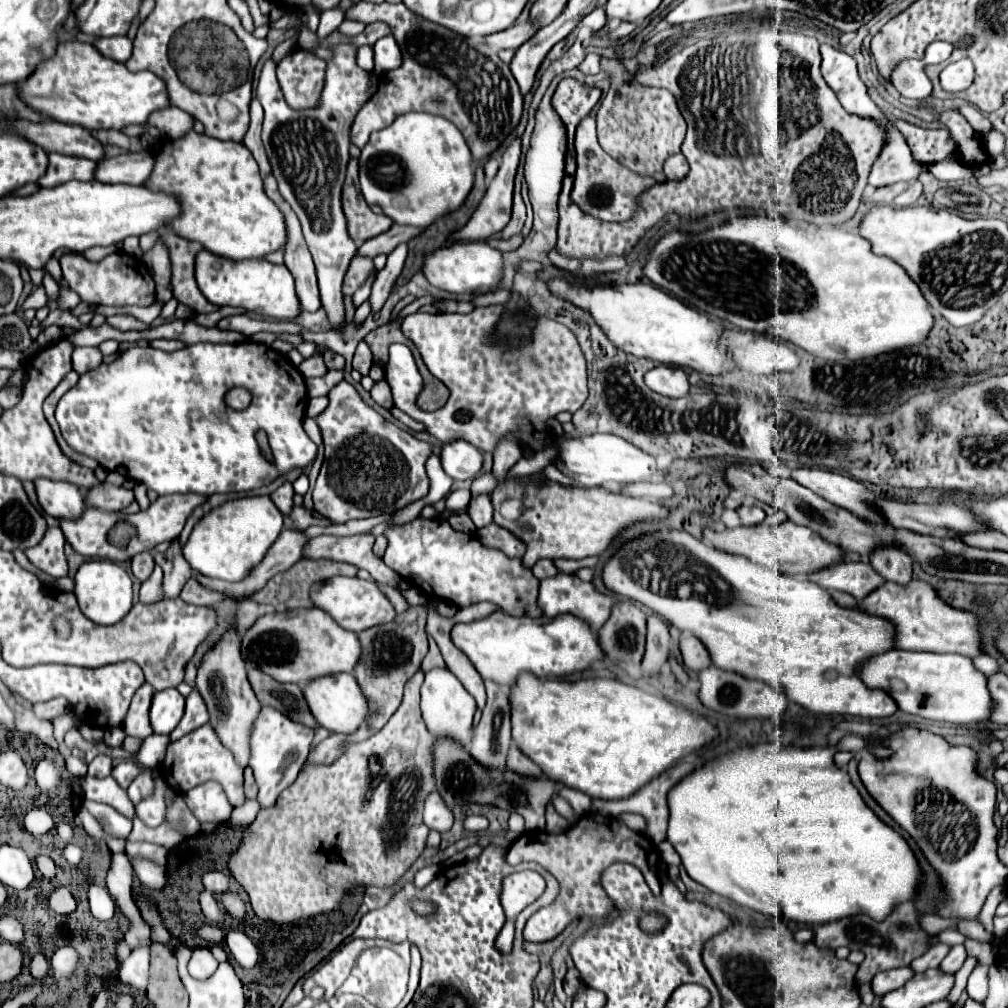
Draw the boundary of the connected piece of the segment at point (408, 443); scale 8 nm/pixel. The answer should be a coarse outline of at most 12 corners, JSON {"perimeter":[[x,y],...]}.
{"perimeter":[[345,380],[317,416],[315,510],[335,524],[427,496],[431,444]]}

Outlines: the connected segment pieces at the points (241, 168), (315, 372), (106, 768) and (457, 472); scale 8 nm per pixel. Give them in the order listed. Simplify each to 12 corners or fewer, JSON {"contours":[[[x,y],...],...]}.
{"contours":[[[161,138],[143,186],[181,198],[169,226],[231,260],[285,246],[243,144]],[[322,355],[305,359],[297,368],[305,379],[328,371]],[[97,756],[89,764],[89,776],[105,778],[111,774],[111,758]],[[473,444],[443,446],[441,464],[453,480],[471,480],[483,466]]]}

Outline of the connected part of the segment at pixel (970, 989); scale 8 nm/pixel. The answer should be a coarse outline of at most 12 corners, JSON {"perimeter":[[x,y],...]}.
{"perimeter":[[977,964],[967,982],[969,998],[983,1002],[989,992],[989,966]]}

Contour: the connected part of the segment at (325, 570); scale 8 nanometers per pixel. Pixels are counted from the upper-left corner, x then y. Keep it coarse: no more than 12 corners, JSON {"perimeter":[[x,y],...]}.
{"perimeter":[[301,560],[251,600],[277,612],[309,608],[309,586],[355,576],[335,560]]}

